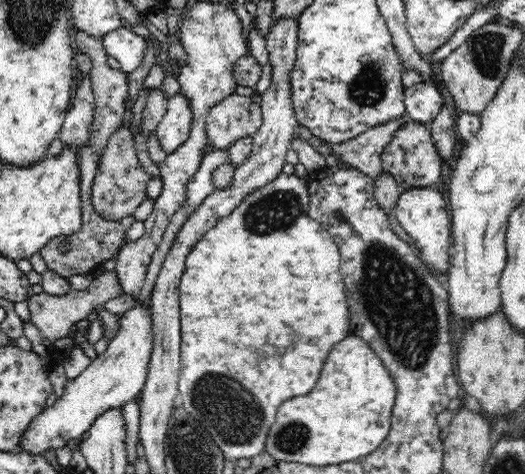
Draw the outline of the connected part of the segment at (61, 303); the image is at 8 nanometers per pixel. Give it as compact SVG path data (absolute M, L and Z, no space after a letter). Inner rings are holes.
M102 272L99 276L94 276L91 287L86 291L71 291L69 294L58 297L49 294L30 294L27 299L31 309L31 323L41 331L41 334L51 343L63 339L70 335L71 328L80 321L89 320L92 313L99 305L104 305L108 301L119 297L119 284L116 272Z

